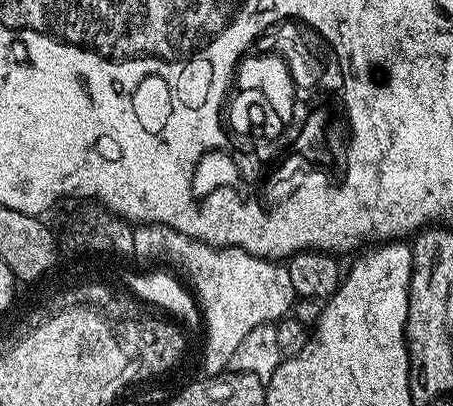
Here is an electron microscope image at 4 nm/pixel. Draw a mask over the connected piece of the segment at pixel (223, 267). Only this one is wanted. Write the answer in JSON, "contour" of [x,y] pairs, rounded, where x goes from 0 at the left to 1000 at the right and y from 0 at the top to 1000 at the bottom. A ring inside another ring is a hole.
{"contour":[[[333,559],[307,567],[302,611],[347,631],[351,648],[386,667],[404,665],[426,732],[442,734],[455,791],[455,874],[446,892],[457,924],[488,924],[514,894],[517,872],[552,818],[634,781],[640,751],[653,744],[629,653],[567,635],[525,606],[475,606],[389,562]]]}

